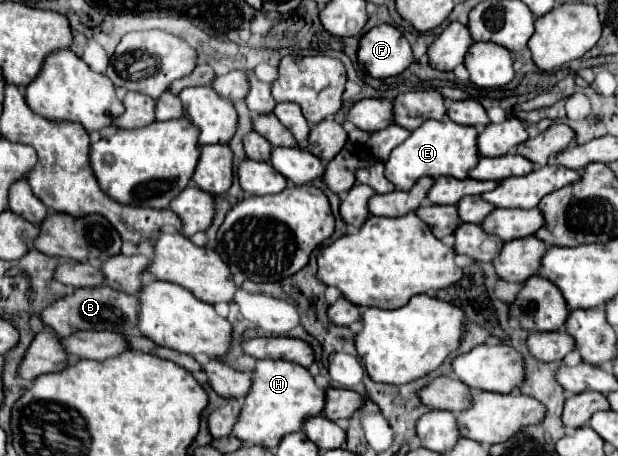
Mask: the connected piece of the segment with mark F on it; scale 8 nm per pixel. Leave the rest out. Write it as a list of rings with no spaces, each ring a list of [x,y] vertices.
[[[387,23],[377,25],[377,27],[373,27],[369,33],[365,33],[361,37],[361,43],[359,43],[359,63],[363,63],[367,73],[371,77],[375,77],[375,79],[401,75],[413,61],[415,59],[413,59],[413,51],[411,51],[409,41],[393,25],[387,25]]]

